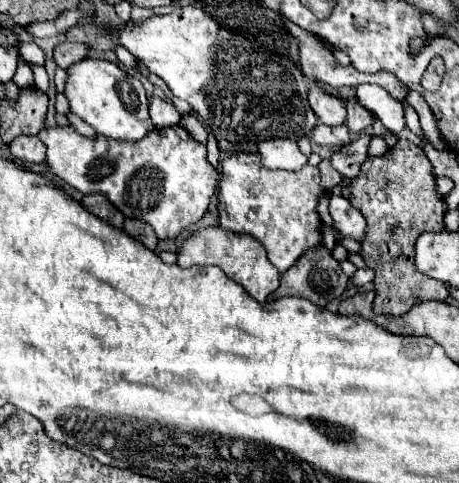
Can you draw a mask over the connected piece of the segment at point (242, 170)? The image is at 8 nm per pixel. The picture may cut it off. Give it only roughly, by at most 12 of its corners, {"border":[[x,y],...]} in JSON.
{"border":[[222,161],[220,227],[284,273],[324,247],[318,167]]}

